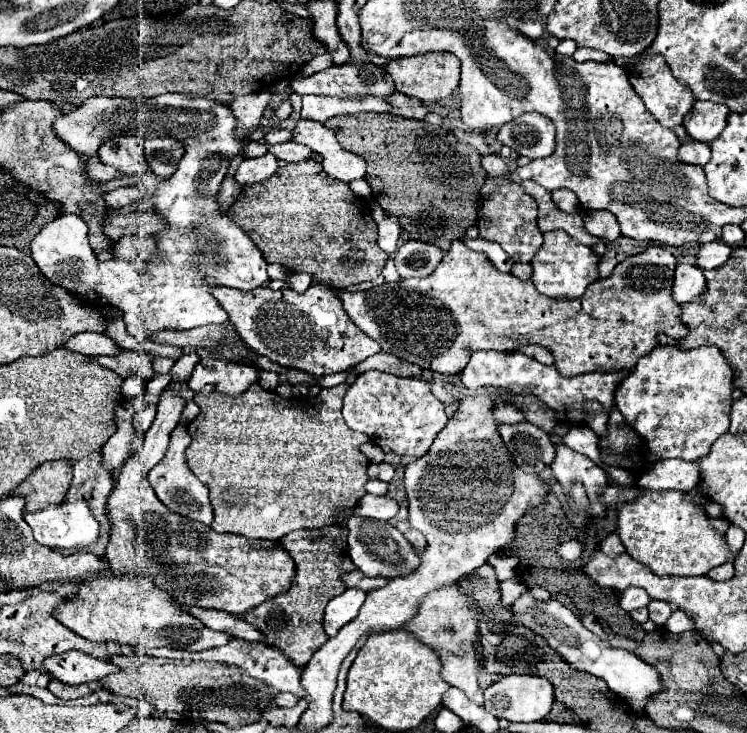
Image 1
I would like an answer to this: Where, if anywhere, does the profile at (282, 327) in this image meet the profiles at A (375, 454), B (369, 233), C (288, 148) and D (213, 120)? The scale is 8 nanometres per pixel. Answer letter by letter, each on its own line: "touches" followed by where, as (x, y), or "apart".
A: apart
B: touches (328, 283)
C: apart
D: touches (229, 286)

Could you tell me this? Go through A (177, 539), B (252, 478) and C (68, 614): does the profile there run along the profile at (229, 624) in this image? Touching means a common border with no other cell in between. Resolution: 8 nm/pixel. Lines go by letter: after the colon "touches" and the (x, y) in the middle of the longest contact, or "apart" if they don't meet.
A: touches (214, 609)
B: apart
C: touches (207, 625)

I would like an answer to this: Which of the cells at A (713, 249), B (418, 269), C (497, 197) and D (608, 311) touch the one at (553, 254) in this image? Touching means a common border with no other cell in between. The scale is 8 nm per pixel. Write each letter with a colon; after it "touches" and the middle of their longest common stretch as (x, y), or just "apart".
A: apart
B: apart
C: touches (538, 248)
D: touches (560, 297)

